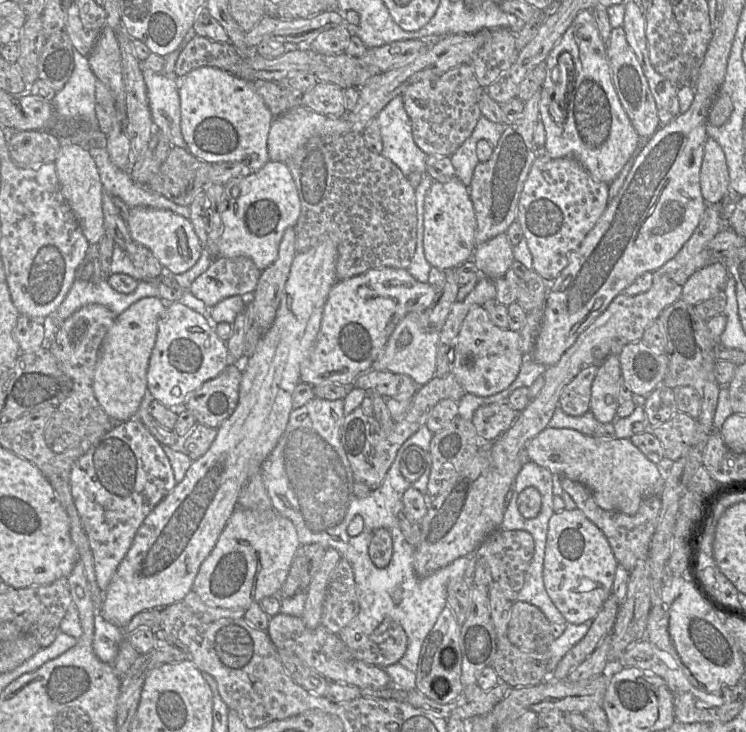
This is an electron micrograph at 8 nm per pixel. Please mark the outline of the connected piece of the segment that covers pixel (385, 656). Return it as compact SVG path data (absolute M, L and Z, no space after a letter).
M384 619L368 637L366 647L349 651L354 659L383 668L398 663L406 648L403 627L393 619Z

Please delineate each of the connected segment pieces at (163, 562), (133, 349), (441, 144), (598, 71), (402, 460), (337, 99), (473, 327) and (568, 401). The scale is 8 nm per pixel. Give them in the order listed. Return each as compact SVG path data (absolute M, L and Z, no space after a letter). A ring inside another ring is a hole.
M328 235L319 236L315 246L312 246L305 252L297 252L295 254L275 320L258 341L252 355L247 358L247 363L242 371L242 378L239 387L239 400L234 412L217 429L216 438L209 450L200 458L192 461L192 464L186 472L183 480L177 483L173 490L158 505L156 505L137 530L130 549L118 566L107 591L103 593L101 615L106 621L118 627L125 626L137 613L149 609L161 609L173 603L181 602L184 597L192 591L193 582L201 564L212 552L229 518L238 507L237 501L242 485L249 476L260 470L261 464L271 454L287 426L290 412L292 411L293 392L300 381L300 367L315 344L321 326L325 303L332 287L338 281L336 276L337 258L337 245Z
M145 297L117 316L105 335L98 353L93 391L105 413L115 422L136 417L147 389L147 369L155 345L158 325L167 305L158 297Z
M470 63L452 68L437 78L410 85L401 96L417 146L428 156L450 158L471 136L482 116L479 100L484 90Z
M582 10L576 15L544 63L546 76L540 89L539 121L545 127L546 142L539 154L546 154L551 158L573 157L595 180L610 184L639 147L642 139L633 128L617 96L611 78L607 48L589 10ZM553 100L559 103L562 111L561 123L556 123L549 113L549 105Z
M408 439L395 459L399 461L399 469L410 485L425 494L431 470L430 453Z
M318 81L301 99L304 106L328 117L344 118L347 113L343 89L337 84Z
M473 305L457 336L452 373L467 393L491 396L509 387L526 358L520 349L520 332L496 326L483 305Z
M597 366L582 368L563 388L559 406L571 416L581 416L590 411L591 387L597 372Z

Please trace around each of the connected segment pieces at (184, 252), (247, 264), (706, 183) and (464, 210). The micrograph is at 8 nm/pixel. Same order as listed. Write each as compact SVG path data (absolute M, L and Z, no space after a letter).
M134 207L129 214L128 229L133 241L149 249L161 265L172 274L188 271L201 256L203 247L191 221L170 210Z
M247 257L212 259L208 269L191 284L189 292L207 307L231 296L253 300L261 270Z
M708 137L700 169L702 196L707 204L719 203L730 189L729 172L721 146Z
M459 180L433 181L424 203L424 254L432 267L455 269L472 259L475 250L476 217L468 188Z

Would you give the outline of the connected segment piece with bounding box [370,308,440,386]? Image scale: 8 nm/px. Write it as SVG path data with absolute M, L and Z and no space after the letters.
M428 308L424 312L411 312L397 325L383 352L370 370L405 374L422 386L436 376L439 337L440 331L433 329L430 325Z

